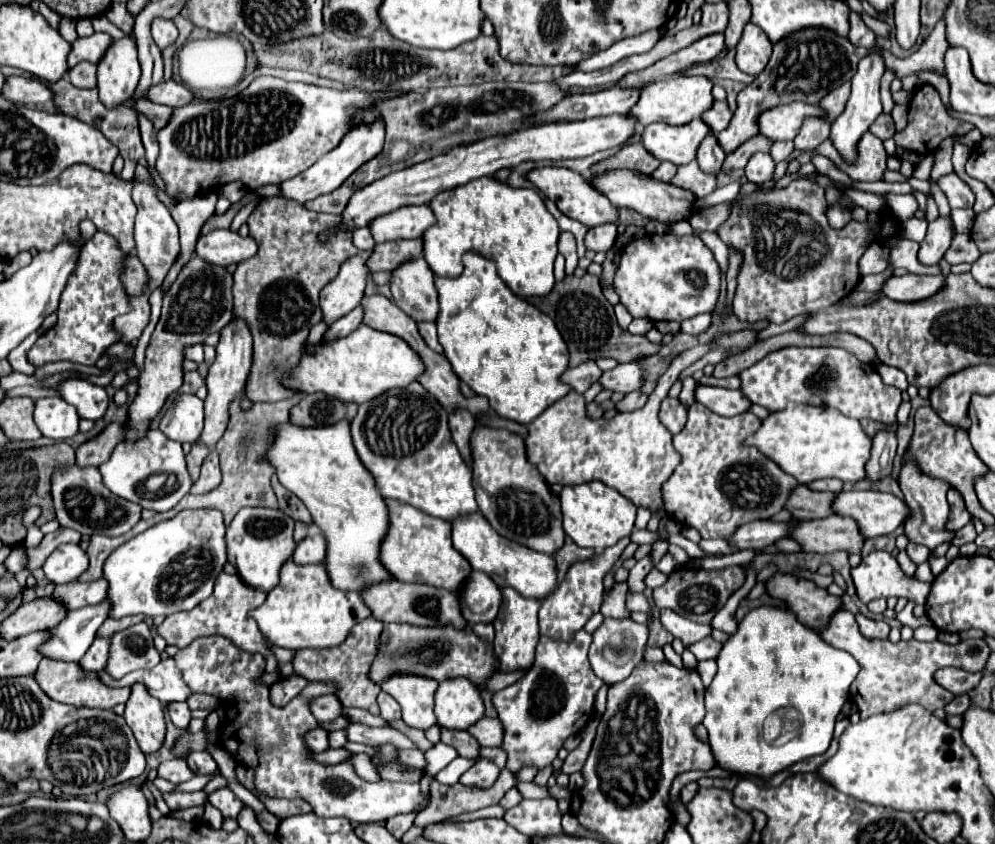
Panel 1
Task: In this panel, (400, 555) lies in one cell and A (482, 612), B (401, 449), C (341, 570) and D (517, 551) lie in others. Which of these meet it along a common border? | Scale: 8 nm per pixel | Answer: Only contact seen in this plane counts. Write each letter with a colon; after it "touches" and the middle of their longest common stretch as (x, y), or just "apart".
A: touches (464, 581)
B: touches (418, 509)
C: touches (383, 538)
D: touches (458, 550)

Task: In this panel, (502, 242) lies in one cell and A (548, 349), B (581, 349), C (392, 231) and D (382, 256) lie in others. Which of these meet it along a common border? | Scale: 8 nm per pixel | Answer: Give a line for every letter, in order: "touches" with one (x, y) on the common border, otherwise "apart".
A: touches (495, 267)
B: touches (542, 295)
C: touches (434, 218)
D: touches (422, 246)

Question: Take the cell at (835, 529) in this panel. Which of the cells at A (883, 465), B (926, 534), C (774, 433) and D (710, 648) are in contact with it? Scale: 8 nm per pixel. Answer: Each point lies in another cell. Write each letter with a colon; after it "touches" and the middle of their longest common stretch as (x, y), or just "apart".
A: apart
B: apart
C: apart
D: apart

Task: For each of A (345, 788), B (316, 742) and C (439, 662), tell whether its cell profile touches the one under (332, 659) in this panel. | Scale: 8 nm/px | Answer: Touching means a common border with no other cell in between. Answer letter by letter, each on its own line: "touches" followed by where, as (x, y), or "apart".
A: touches (327, 681)
B: apart
C: touches (375, 656)

